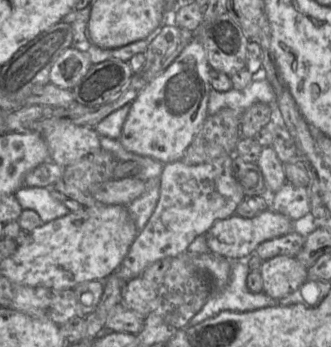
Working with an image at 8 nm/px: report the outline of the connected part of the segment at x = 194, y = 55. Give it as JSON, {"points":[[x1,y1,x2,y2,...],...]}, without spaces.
{"points":[[197,32,192,33,191,41,178,57,161,74,152,79,132,101,119,138,127,151,151,157,164,164,179,161,203,125,208,115,207,106,211,90,210,66]]}

